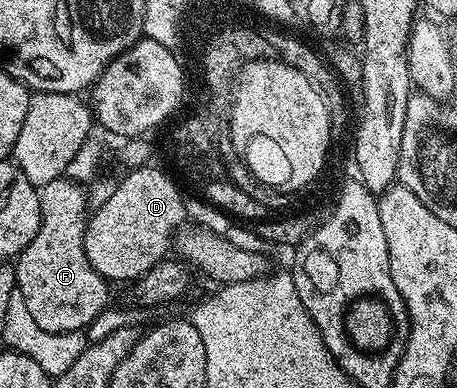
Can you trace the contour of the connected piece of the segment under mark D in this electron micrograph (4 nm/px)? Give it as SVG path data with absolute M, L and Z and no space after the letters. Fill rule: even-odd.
M142 167L139 169L129 169L126 172L126 177L114 187L109 193L109 198L98 207L97 210L92 210L91 216L88 218L85 227L85 254L91 263L91 267L95 267L95 271L99 276L104 277L110 283L116 281L126 281L132 283L137 278L142 277L147 271L151 271L151 267L155 267L160 261L166 260L170 256L171 246L175 241L175 234L186 224L185 221L185 201L181 198L181 193L177 190L177 185L164 173L161 169L153 169L154 167Z

